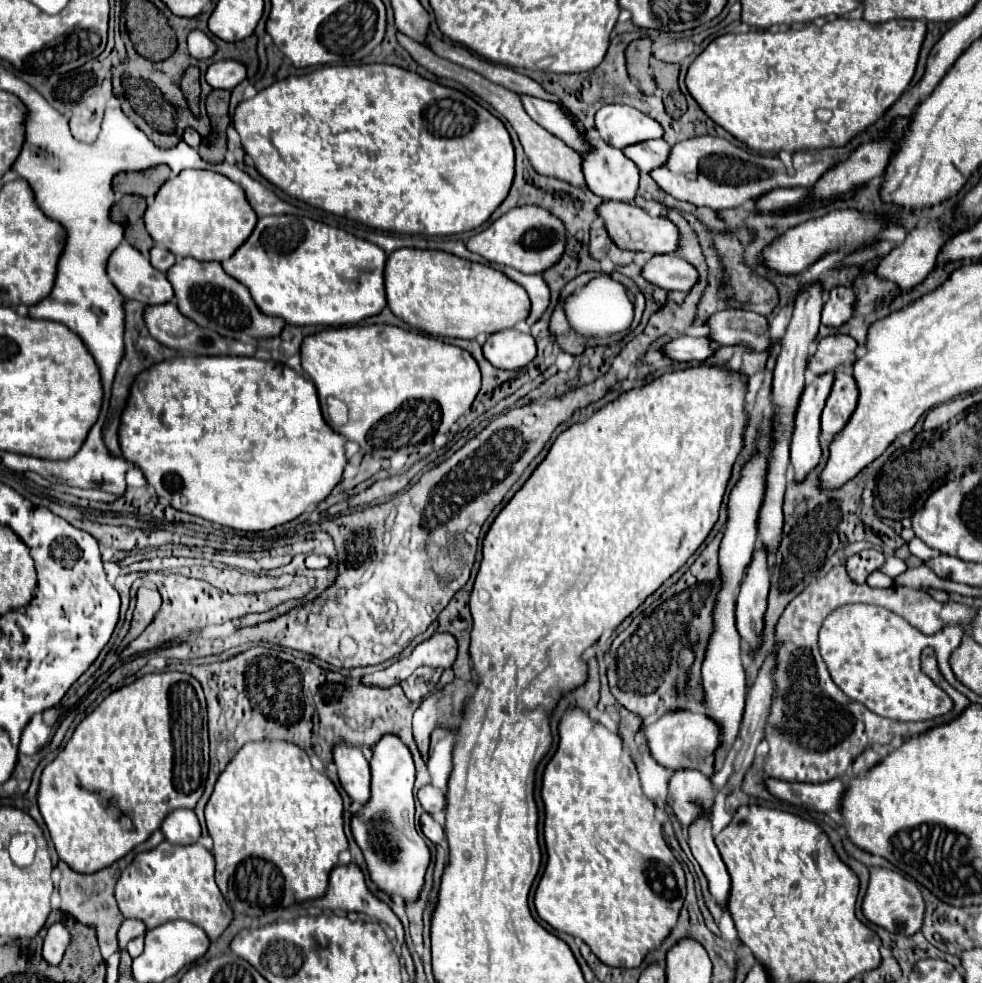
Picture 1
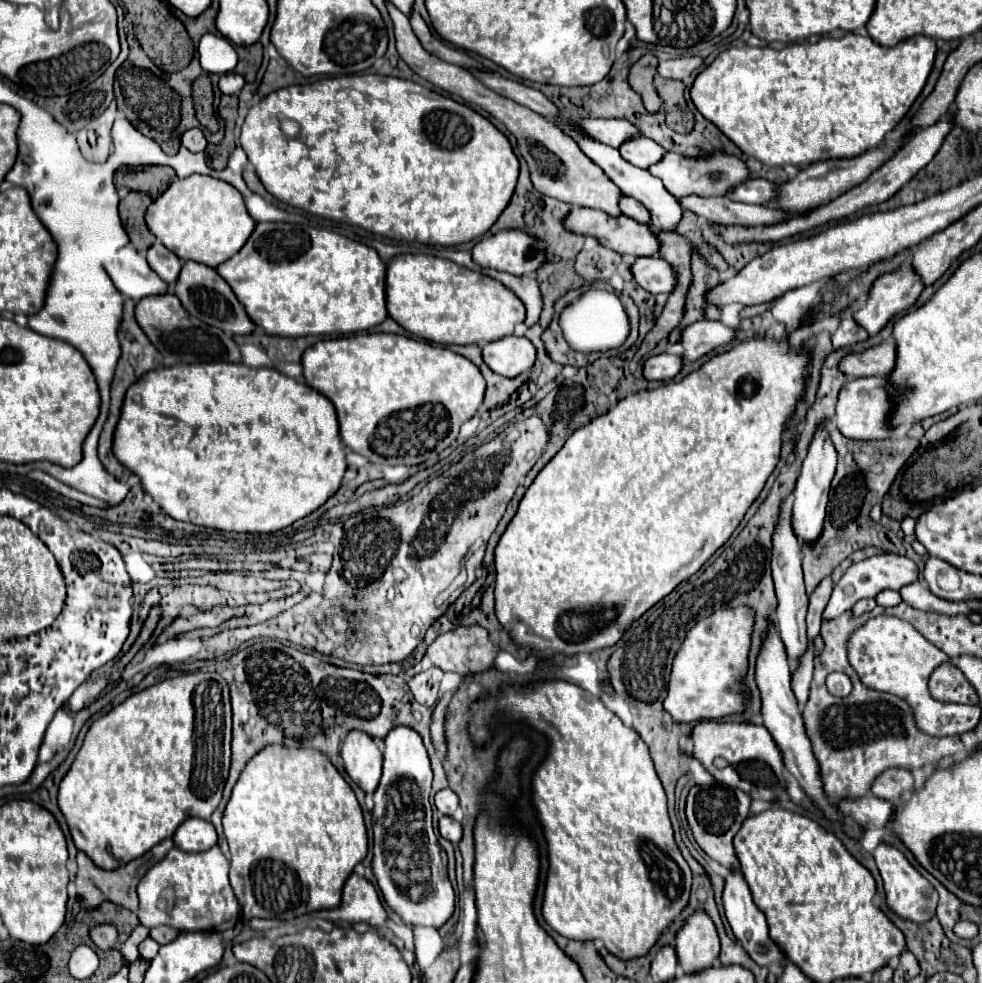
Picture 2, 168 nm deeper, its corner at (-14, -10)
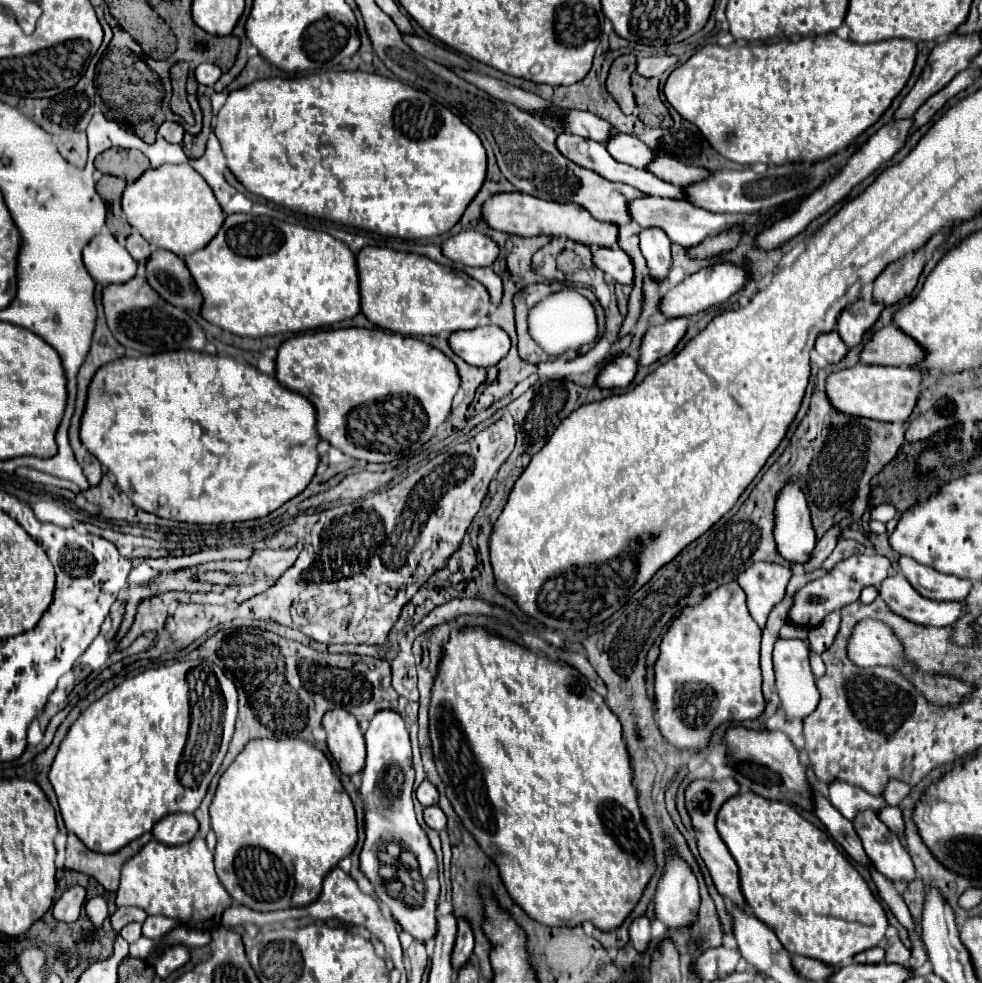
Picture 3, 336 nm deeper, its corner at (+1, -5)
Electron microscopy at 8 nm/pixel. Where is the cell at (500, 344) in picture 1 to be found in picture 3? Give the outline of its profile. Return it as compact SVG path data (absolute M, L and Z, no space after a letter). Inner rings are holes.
M484 325L470 331L456 331L448 339L452 351L476 367L492 367L504 359L510 349L510 337L496 325Z

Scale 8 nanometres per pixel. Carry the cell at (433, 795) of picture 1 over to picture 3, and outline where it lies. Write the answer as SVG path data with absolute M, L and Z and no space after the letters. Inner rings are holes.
M426 779L418 785L416 797L418 797L418 801L420 801L422 807L428 807L428 805L436 805L438 803L438 791L436 791L436 787L430 781L426 781Z

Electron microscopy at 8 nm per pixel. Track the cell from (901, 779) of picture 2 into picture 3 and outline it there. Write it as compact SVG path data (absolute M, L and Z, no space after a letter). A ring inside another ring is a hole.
M894 779L884 789L884 799L888 801L888 805L898 805L908 793L910 793L910 785L906 785L904 781L896 781Z

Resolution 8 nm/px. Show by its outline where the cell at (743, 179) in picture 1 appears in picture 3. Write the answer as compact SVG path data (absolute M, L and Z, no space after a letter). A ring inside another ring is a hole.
M612 133L610 139L606 141L606 149L614 159L620 159L622 163L646 169L648 159L652 161L654 151L650 151L650 147L646 147L640 139L626 135L626 133Z

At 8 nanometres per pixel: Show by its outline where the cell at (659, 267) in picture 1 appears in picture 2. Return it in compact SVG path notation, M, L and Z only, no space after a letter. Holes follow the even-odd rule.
M637 258L631 270L635 282L651 294L671 294L677 286L677 272L663 258Z

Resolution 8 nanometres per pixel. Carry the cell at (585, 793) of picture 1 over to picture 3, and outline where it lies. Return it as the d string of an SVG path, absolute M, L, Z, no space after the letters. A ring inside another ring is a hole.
M464 627L454 631L442 649L442 659L438 663L438 673L430 691L428 705L428 733L432 741L434 763L440 779L446 785L446 797L450 799L456 815L464 823L464 827L472 833L478 847L496 863L500 871L500 879L514 899L532 919L540 923L548 923L550 927L560 927L560 923L574 927L576 923L592 921L598 929L610 931L616 929L628 913L638 903L648 879L656 871L654 849L650 841L650 833L642 823L642 815L636 801L636 789L632 785L632 767L626 751L626 743L622 739L622 727L618 717L608 709L602 695L598 695L586 681L584 675L578 673L576 667L564 661L552 661L548 657L540 657L530 649L516 645L484 627Z

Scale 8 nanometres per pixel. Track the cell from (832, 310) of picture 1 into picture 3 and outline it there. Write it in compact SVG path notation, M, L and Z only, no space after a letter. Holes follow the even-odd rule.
M836 331L832 333L824 333L820 335L820 339L816 341L816 351L818 355L822 355L828 363L838 363L846 357L848 347L844 347L844 343L840 343Z

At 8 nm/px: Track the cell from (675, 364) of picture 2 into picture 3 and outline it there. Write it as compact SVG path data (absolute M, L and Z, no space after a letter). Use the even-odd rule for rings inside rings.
M620 355L604 365L600 375L594 379L594 385L600 389L626 389L634 375L636 359L630 355Z

